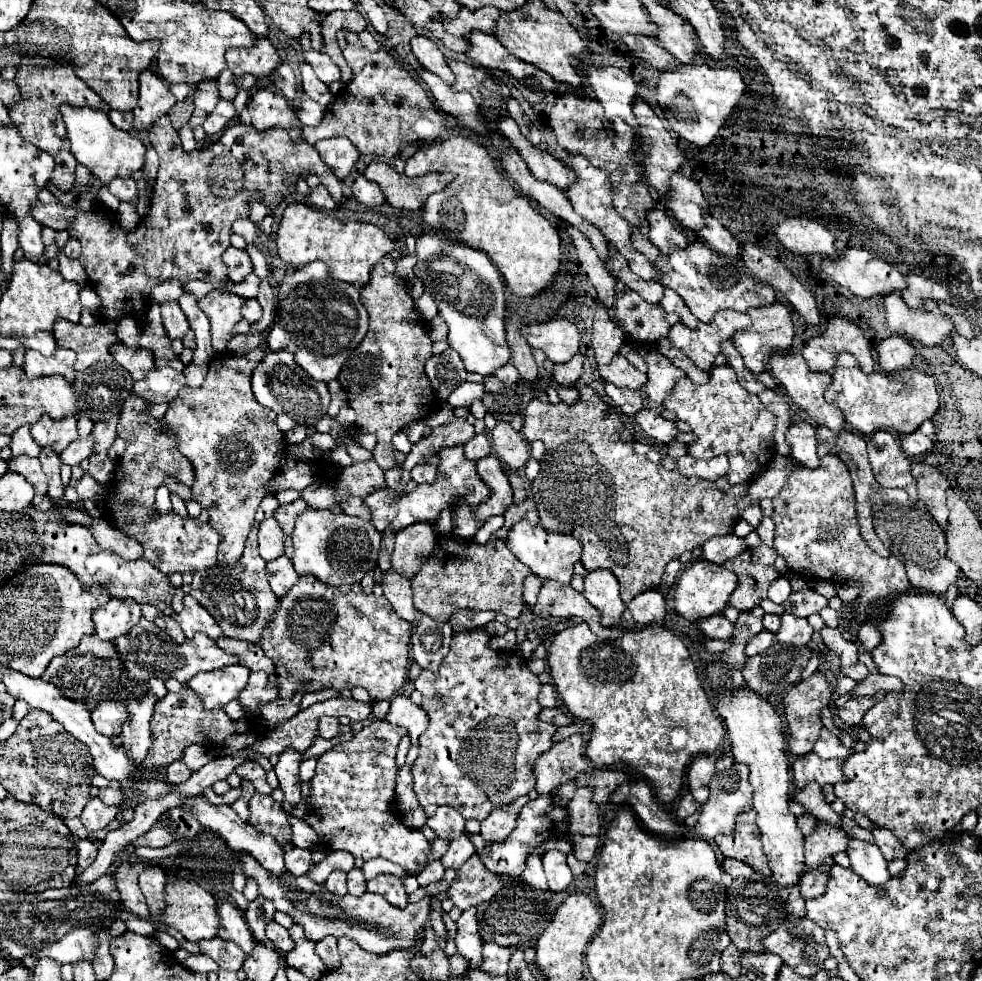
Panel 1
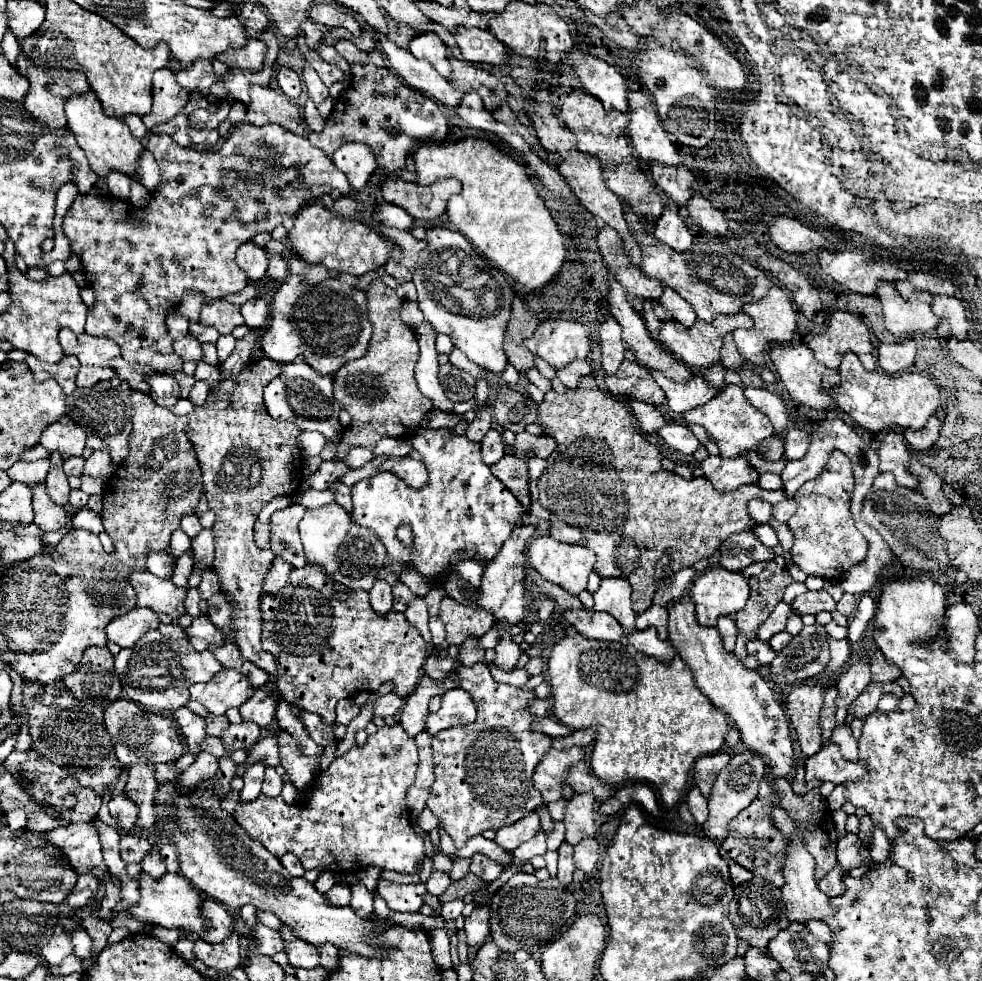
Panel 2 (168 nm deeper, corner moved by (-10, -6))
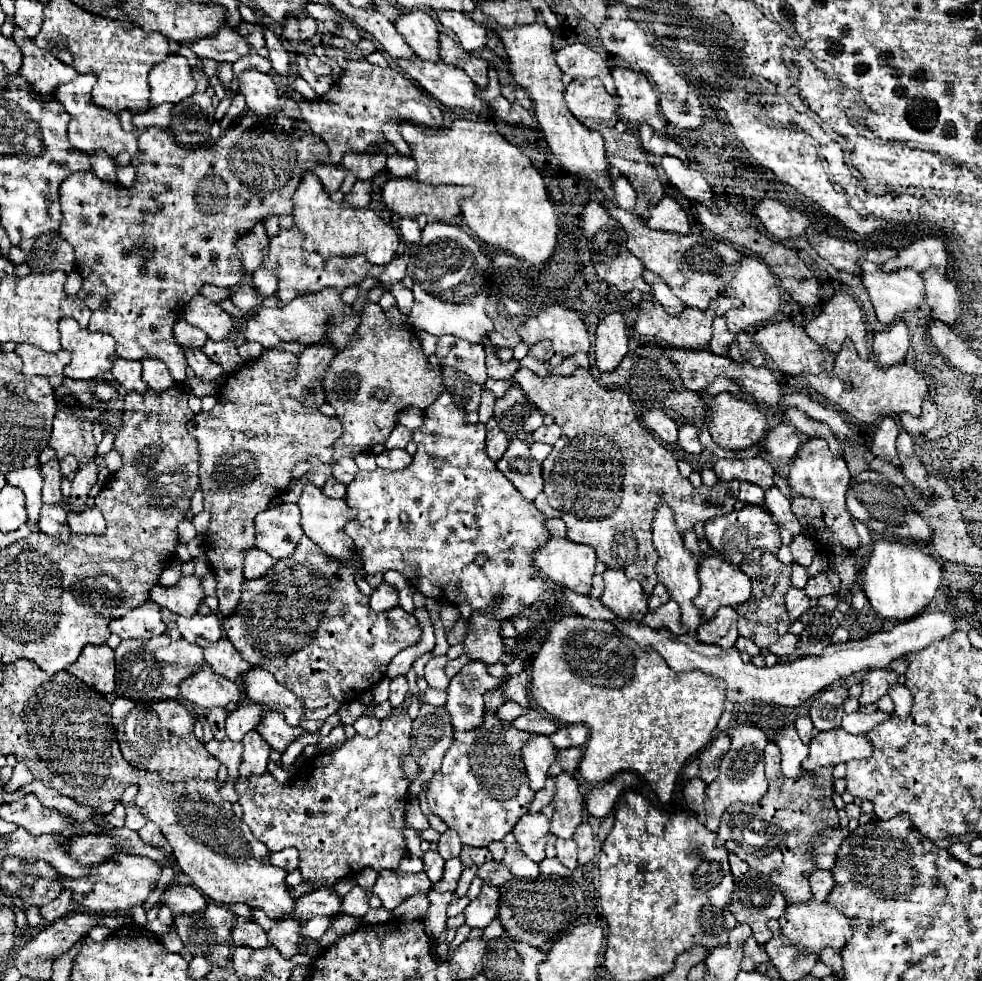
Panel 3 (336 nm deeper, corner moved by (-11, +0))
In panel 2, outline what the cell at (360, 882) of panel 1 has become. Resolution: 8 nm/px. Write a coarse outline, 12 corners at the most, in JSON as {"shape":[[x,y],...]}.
{"shape":[[361,882],[351,886],[355,914],[365,918],[373,912],[373,894]]}

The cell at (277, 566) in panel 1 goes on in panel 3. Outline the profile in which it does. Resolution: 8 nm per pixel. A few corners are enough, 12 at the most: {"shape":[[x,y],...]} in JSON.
{"shape":[[258,548],[246,554],[244,576],[264,576],[278,560]]}

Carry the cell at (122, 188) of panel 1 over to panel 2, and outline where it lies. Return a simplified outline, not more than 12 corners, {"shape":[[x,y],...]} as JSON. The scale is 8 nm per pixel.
{"shape":[[111,172],[105,182],[115,198],[129,198],[129,176]]}

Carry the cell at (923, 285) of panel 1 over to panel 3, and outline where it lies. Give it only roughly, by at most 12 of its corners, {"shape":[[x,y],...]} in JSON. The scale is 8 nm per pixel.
{"shape":[[922,238],[882,270],[936,270],[946,276],[948,256],[938,238]]}

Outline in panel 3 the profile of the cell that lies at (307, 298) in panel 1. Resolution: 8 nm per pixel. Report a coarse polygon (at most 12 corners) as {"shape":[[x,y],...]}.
{"shape":[[324,288],[280,306],[276,294],[246,320],[264,348],[354,340],[360,316]]}

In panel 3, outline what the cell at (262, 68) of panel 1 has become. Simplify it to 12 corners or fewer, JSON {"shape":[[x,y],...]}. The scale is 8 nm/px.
{"shape":[[224,26],[216,38],[190,44],[200,58],[236,62],[250,44]]}

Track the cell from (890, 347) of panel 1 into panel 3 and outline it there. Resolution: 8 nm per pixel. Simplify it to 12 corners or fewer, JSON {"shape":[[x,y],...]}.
{"shape":[[896,322],[874,336],[882,366],[900,364],[910,346],[908,326]]}

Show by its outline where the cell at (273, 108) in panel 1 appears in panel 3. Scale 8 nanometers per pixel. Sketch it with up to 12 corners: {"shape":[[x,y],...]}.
{"shape":[[240,74],[240,92],[258,116],[278,106],[278,88],[270,74]]}

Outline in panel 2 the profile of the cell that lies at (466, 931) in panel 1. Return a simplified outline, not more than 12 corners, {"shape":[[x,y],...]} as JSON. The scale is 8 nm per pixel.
{"shape":[[475,908],[465,918],[467,944],[489,936],[489,908]]}

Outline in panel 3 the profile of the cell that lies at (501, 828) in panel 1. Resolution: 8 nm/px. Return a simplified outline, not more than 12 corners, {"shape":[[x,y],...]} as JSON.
{"shape":[[524,814],[512,830],[522,852],[544,860],[550,820]]}

